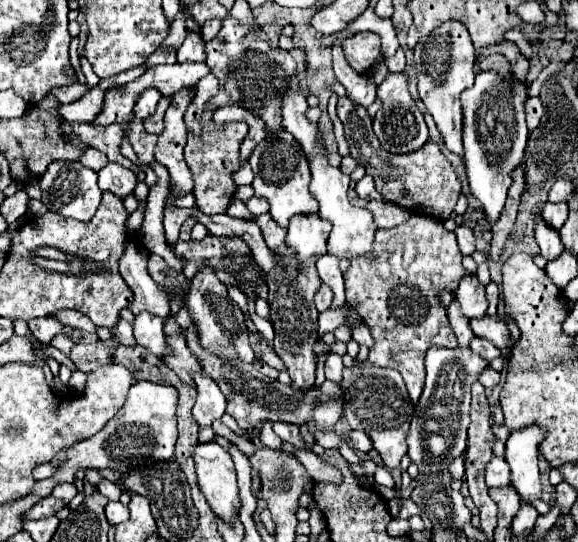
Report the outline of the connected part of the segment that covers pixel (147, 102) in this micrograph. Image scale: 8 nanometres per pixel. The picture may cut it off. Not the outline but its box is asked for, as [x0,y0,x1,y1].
[135,90,161,120]

